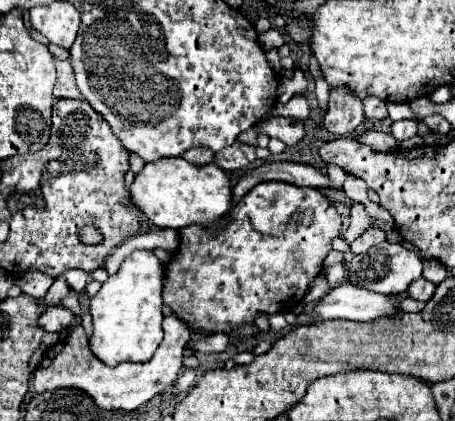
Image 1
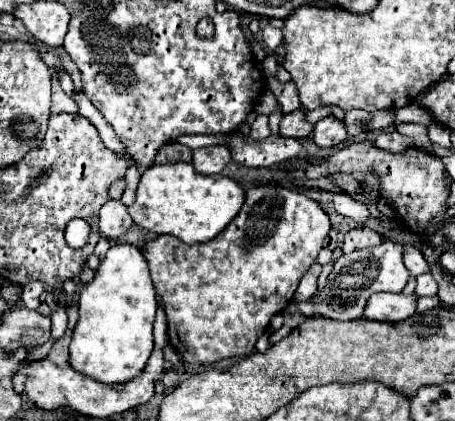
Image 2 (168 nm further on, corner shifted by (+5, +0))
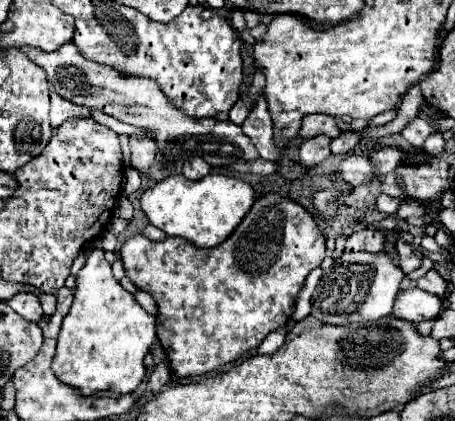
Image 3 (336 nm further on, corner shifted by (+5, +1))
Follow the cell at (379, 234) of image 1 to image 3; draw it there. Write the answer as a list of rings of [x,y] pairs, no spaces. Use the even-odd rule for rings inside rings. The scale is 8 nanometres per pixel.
[[[363,228],[353,232],[347,242],[345,242],[345,250],[347,252],[359,252],[359,250],[367,250],[367,252],[381,252],[383,250],[383,232],[375,230],[375,228]]]

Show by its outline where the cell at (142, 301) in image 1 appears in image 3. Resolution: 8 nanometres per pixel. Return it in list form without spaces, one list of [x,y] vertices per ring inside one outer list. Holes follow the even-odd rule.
[[[95,242],[91,248],[93,252],[85,268],[77,274],[75,300],[57,338],[53,372],[61,376],[65,384],[73,384],[87,396],[101,390],[127,394],[133,392],[147,374],[143,360],[157,342],[155,316],[147,314],[137,298],[113,278],[111,264],[105,260],[99,244]]]

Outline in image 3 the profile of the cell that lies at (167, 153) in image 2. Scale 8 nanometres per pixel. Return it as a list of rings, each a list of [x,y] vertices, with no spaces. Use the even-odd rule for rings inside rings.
[[[131,136],[131,164],[141,174],[147,174],[157,160],[157,144],[145,136]]]

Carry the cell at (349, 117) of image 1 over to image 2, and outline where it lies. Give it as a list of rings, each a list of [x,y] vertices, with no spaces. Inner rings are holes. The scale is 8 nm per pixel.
[[[329,115],[327,119],[321,119],[315,125],[313,131],[313,141],[317,147],[329,149],[329,147],[337,147],[347,139],[347,131],[345,131],[345,123],[337,121],[333,115]]]

